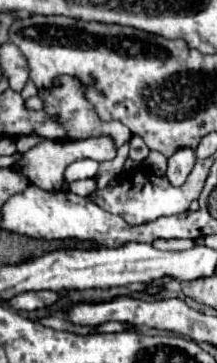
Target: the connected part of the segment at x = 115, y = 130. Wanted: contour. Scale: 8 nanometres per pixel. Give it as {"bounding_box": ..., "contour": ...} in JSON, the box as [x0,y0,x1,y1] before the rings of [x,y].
{"bounding_box":[38,76,132,146],"contour":[[[62,76],[62,78],[58,78],[50,90],[40,90],[38,96],[44,100],[44,110],[46,110],[48,114],[56,116],[56,120],[58,120],[60,124],[66,126],[66,130],[68,130],[68,138],[70,138],[70,140],[86,140],[86,138],[92,138],[92,136],[108,134],[110,138],[116,140],[118,146],[122,146],[124,142],[128,142],[128,140],[132,138],[132,132],[130,132],[124,124],[120,124],[120,122],[104,122],[104,120],[100,120],[98,114],[96,114],[96,110],[92,108],[92,104],[90,104],[88,98],[86,98],[86,90],[84,90],[84,86],[82,86],[78,80],[70,78],[70,76]]]}

